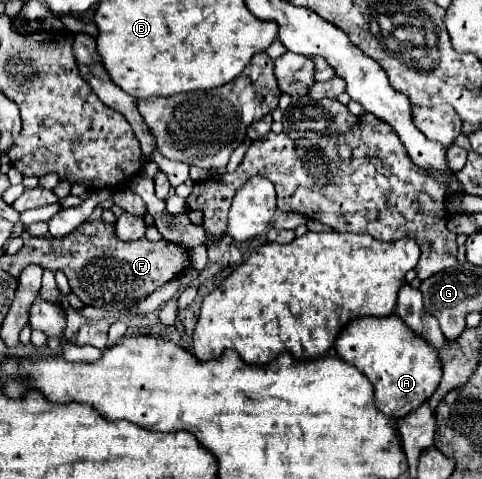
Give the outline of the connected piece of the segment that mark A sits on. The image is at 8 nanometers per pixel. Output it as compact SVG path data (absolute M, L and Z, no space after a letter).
M398 315L358 317L350 321L336 339L336 353L350 365L368 375L376 387L378 409L394 419L416 411L440 385L442 365L440 351L432 347L420 333L406 327Z

